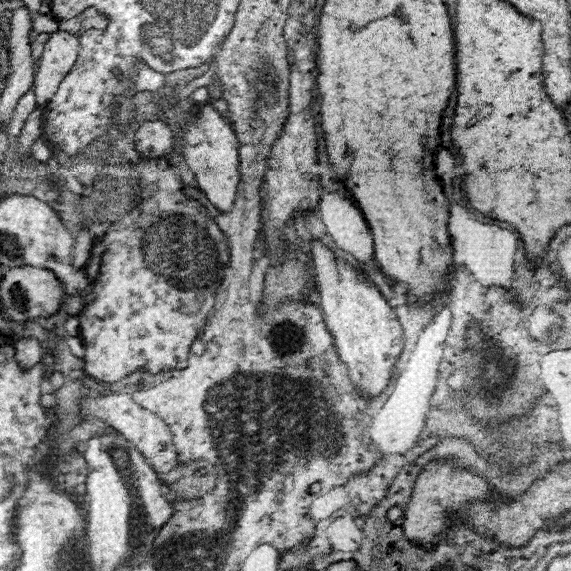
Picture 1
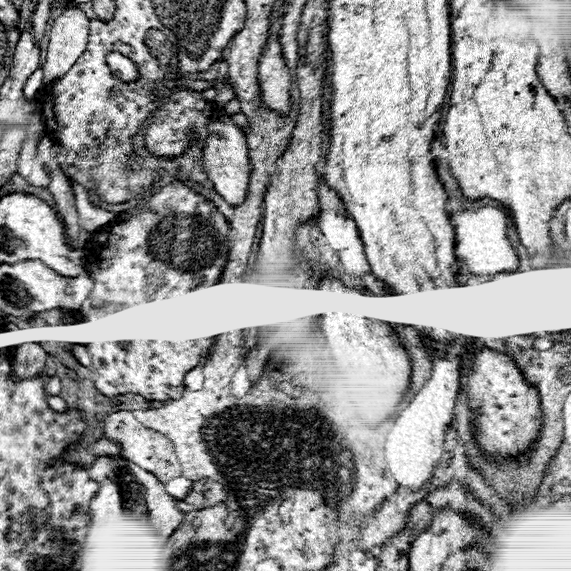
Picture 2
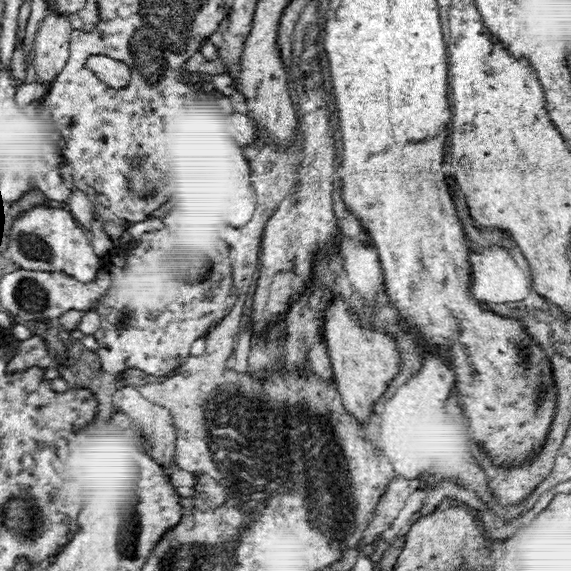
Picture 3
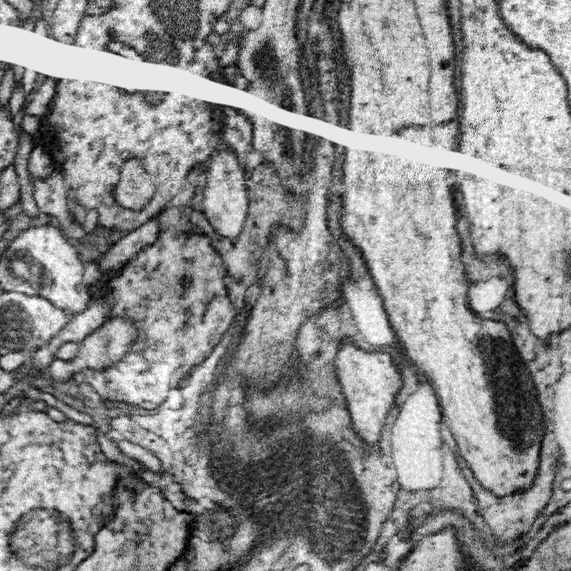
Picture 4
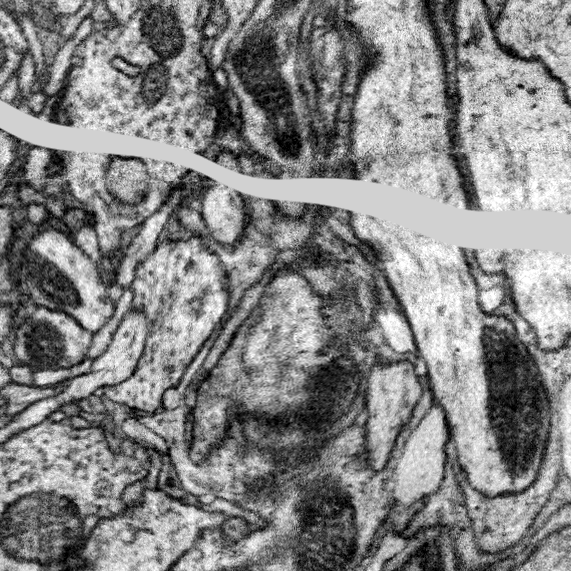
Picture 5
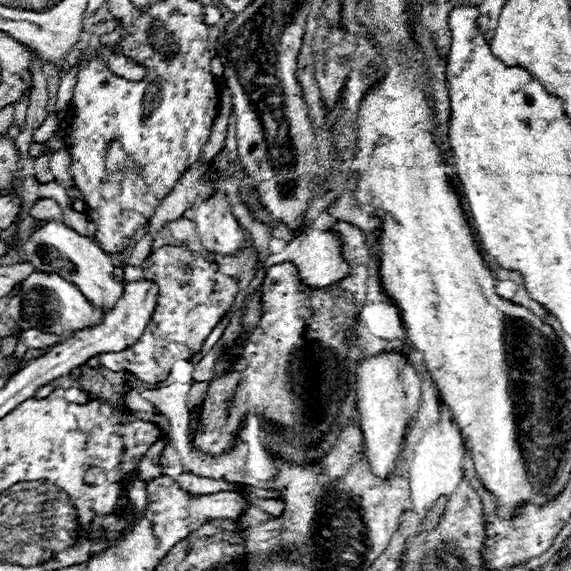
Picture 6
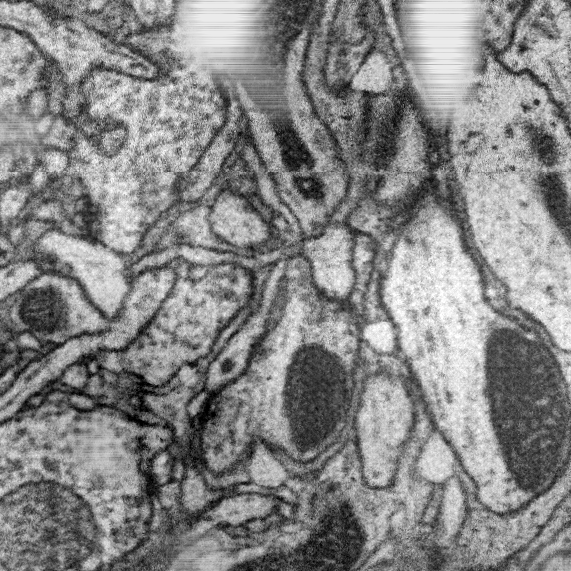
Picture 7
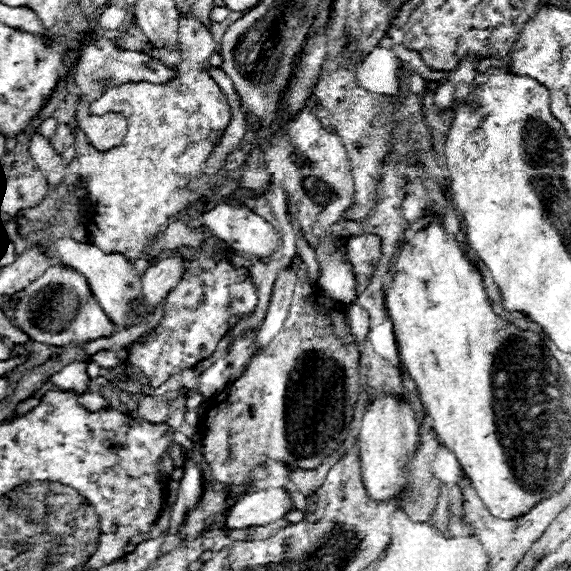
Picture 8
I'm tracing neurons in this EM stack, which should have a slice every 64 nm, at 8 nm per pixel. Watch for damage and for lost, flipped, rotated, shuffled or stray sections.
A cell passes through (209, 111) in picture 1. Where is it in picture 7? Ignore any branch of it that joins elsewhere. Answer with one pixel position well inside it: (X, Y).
(232, 219)

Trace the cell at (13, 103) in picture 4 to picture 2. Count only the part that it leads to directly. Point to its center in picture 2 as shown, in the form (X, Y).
(40, 19)

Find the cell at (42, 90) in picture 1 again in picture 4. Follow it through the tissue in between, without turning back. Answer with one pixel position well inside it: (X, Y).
(72, 7)

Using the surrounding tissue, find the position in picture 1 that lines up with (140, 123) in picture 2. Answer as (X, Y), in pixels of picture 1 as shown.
(136, 129)

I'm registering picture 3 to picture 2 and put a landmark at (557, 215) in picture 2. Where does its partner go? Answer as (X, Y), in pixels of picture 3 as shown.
(565, 240)

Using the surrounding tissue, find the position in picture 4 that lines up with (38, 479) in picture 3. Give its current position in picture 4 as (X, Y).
(50, 500)

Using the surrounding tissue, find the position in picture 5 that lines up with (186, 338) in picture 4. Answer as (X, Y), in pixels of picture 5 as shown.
(179, 338)

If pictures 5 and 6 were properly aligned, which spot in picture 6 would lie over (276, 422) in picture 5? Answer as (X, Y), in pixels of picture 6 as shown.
(279, 401)

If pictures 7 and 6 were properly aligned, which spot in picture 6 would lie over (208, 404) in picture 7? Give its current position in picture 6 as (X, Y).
(204, 401)

